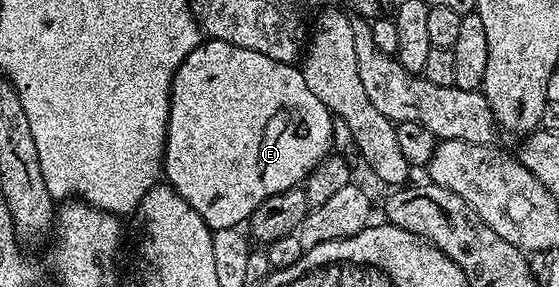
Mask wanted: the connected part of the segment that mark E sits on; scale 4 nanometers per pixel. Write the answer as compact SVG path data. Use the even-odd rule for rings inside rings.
M206 39L200 46L193 48L191 54L187 54L187 58L183 58L169 91L169 121L165 134L163 176L169 187L174 188L186 200L191 210L195 210L195 214L203 218L203 222L210 230L235 228L244 225L249 215L263 202L267 202L267 198L275 194L283 194L283 190L296 188L305 180L312 169L330 151L329 143L333 140L333 122L335 123L335 120L329 108L307 88L302 69L297 64L275 62L275 58L267 58L267 54L247 50L231 42Z

